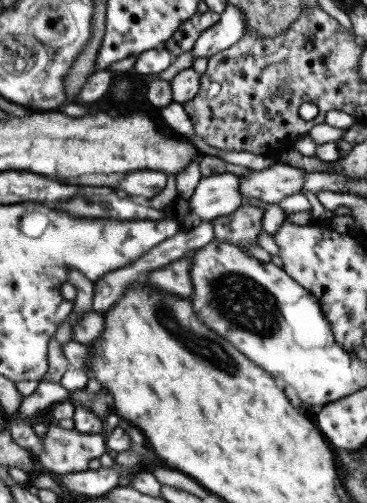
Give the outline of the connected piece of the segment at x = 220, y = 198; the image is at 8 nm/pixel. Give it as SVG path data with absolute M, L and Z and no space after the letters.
M225 172L199 178L187 201L190 210L201 220L232 213L242 204L242 195L238 191L238 175Z

